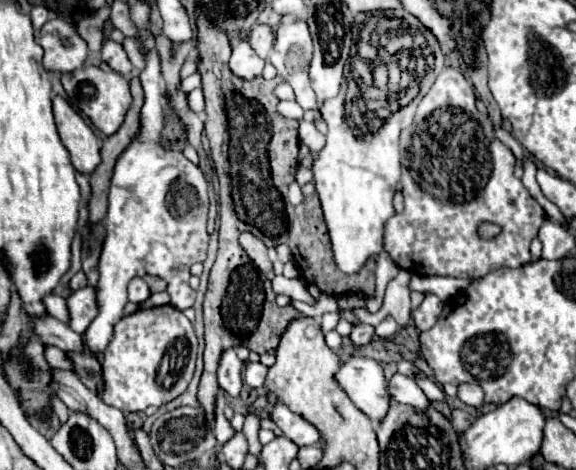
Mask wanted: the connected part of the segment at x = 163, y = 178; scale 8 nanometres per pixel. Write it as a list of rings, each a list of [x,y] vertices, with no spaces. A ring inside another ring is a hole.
[[[145,50],[143,54],[145,68],[139,72],[145,92],[141,128],[115,162],[105,216],[107,234],[99,256],[99,314],[85,332],[85,344],[93,356],[109,346],[113,338],[113,326],[123,318],[123,308],[127,304],[127,284],[131,278],[143,277],[145,274],[161,276],[167,280],[171,306],[179,310],[193,306],[195,290],[189,286],[189,268],[191,264],[205,260],[209,244],[207,180],[197,164],[187,160],[181,152],[173,152],[163,146],[161,134],[167,122],[167,112],[161,104],[165,102],[161,58],[157,50]]]

